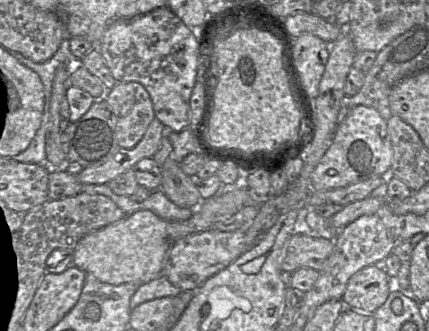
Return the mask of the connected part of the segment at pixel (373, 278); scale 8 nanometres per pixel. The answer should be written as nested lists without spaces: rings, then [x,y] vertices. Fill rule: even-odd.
[[[370,265],[350,278],[341,300],[346,308],[373,314],[385,303],[391,288],[393,280],[382,265]]]

